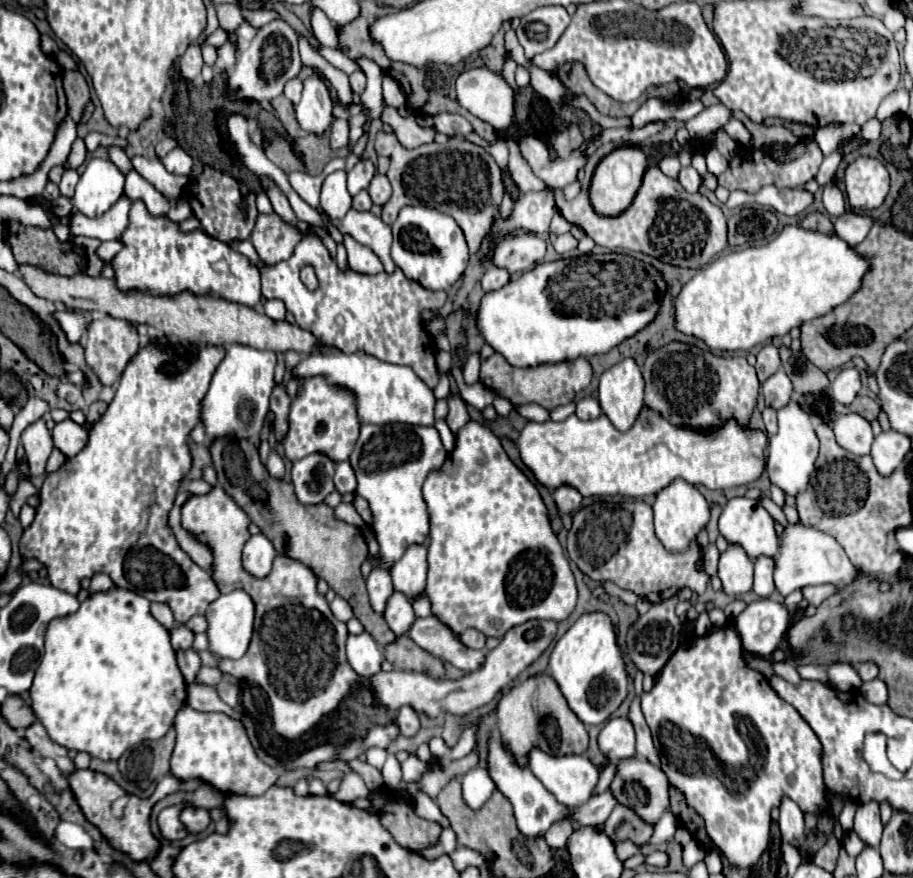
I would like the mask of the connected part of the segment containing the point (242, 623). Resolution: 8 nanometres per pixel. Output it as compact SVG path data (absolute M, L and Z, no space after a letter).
M232 591L226 595L220 595L218 599L214 599L206 613L204 613L206 621L208 621L208 647L216 657L226 657L226 659L240 659L250 643L252 637L252 623L254 623L254 603L250 599L248 593L244 591Z

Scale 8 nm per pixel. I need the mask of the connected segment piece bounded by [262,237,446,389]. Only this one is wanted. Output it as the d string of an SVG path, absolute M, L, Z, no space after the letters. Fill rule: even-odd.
M306 237L304 241L300 241L296 245L294 255L284 261L278 263L276 267L264 267L262 269L262 295L266 299L280 299L286 303L286 309L296 317L296 325L304 331L310 331L320 345L326 347L336 347L344 353L356 353L356 351L364 351L370 353L382 361L388 363L396 363L396 365L408 365L430 389L436 387L438 383L438 369L436 369L436 361L434 361L434 341L432 337L424 331L422 325L422 309L434 307L440 309L446 301L446 291L428 291L424 287L420 287L418 283L412 283L410 279L404 277L404 273L396 267L394 273L386 273L384 275L360 275L354 271L340 271L336 261L330 257L328 249L324 247L324 243L318 237ZM304 265L310 265L316 273L318 279L318 287L314 291L306 289L304 283L300 281L300 269Z

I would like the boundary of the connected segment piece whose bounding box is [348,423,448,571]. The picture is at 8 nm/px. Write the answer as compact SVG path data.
M402 423L360 427L348 461L356 473L356 493L368 501L372 511L372 531L380 547L380 561L374 561L374 567L390 571L410 545L426 541L428 511L424 507L422 483L428 473L442 467L446 457L448 453L442 447L436 427L408 427Z

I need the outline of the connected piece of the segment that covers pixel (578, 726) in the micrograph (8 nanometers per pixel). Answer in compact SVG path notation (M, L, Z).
M530 677L518 687L504 693L496 707L496 715L502 745L512 755L518 767L528 765L528 753L532 747L538 747L554 757L580 755L588 749L586 727L568 707L560 687L552 677Z

